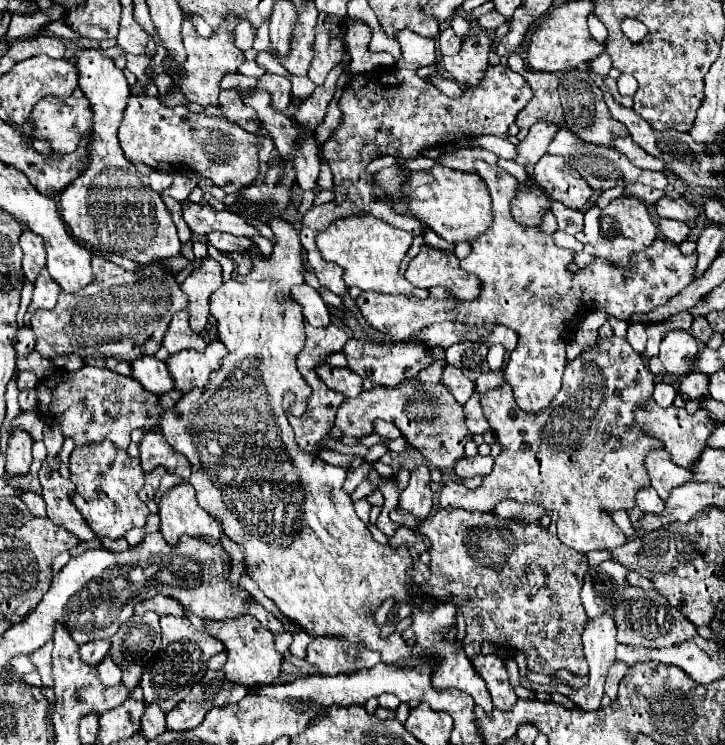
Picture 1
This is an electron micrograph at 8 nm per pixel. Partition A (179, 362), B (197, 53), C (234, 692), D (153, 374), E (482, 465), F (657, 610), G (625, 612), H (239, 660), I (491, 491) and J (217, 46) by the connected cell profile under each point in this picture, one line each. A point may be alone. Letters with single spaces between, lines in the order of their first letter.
A
B J
C
D
E
F G
H
I

